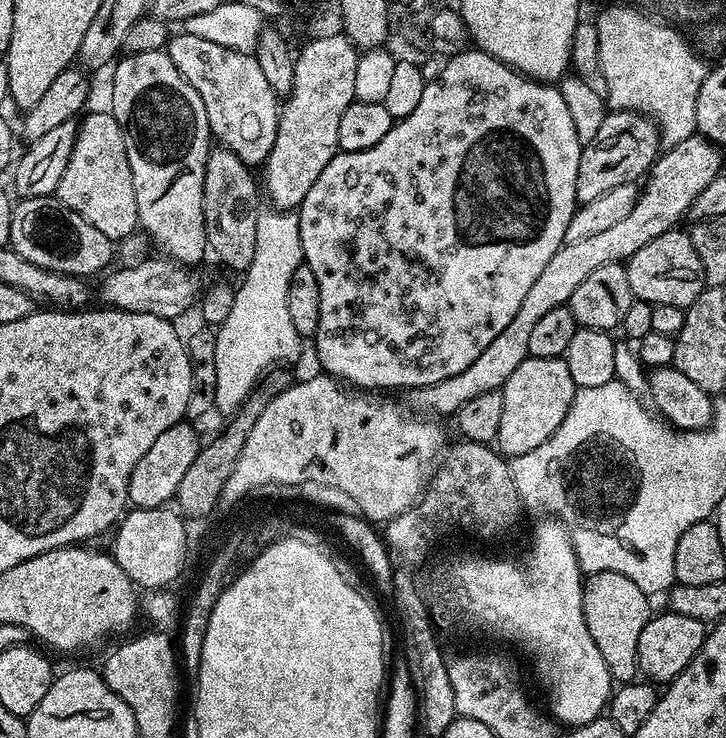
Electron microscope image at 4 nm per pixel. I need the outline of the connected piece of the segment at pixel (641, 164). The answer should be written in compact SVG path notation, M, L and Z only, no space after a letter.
M609 111L594 140L581 147L576 179L577 201L580 204L594 202L594 198L606 194L606 190L614 190L614 186L639 181L656 161L661 148L655 121L638 112Z

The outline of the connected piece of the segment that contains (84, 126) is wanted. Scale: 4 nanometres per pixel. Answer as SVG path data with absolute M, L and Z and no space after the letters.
M111 111L90 112L79 121L73 153L54 196L74 210L74 214L82 214L82 218L86 218L94 230L102 230L108 240L119 242L133 235L140 222L130 158L126 154L122 126L118 126Z

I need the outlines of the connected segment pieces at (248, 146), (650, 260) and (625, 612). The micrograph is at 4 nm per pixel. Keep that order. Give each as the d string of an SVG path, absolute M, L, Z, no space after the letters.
M183 30L177 32L177 36L175 33L169 39L166 49L168 57L172 59L174 66L178 66L178 74L182 74L186 82L190 82L194 90L198 90L198 98L202 98L202 106L206 106L206 118L210 122L215 143L221 148L229 148L246 165L263 165L274 146L281 105L270 82L266 82L266 77L262 74L262 66L258 66L255 55L250 52L239 52L226 46L218 46L202 38L194 38L194 34Z
M674 227L666 234L658 234L654 242L646 242L646 246L624 264L626 279L635 299L653 306L678 306L686 310L704 293L702 258L698 258L698 250L694 250L691 235L680 231L679 227Z
M594 572L584 580L586 630L590 630L590 638L594 638L594 646L598 646L598 654L602 654L613 681L632 682L637 679L638 637L654 612L648 600L649 593L638 590L626 574Z

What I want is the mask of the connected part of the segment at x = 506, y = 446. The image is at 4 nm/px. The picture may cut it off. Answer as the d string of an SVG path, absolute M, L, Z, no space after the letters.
M529 356L510 374L502 389L502 422L498 425L495 443L505 457L511 458L527 454L542 446L570 410L572 400L578 389L574 378L570 378L570 369L561 357L534 358Z

